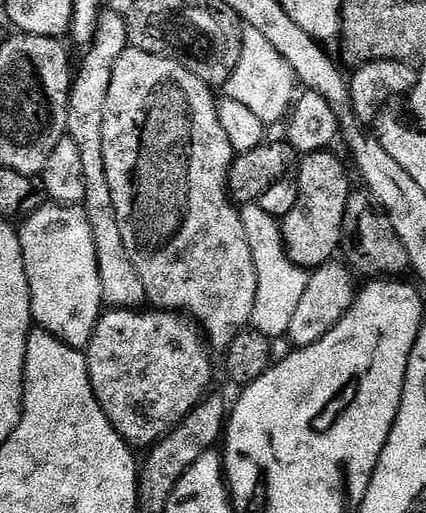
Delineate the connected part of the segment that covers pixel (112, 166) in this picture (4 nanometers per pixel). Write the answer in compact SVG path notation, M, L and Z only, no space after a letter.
M126 47L113 64L111 87L107 91L107 103L103 111L103 159L107 179L111 187L111 195L119 204L117 218L119 231L123 231L123 247L127 247L127 255L131 255L131 263L135 263L135 271L139 279L143 279L146 298L154 301L161 311L176 311L193 318L201 326L208 344L214 350L228 350L235 338L252 322L253 308L257 298L257 272L255 259L251 255L251 243L247 239L247 231L243 227L241 209L231 200L227 192L229 184L229 168L235 160L235 150L229 141L227 131L221 125L218 102L213 102L214 90L202 83L191 71L183 68L178 61L161 57L157 53L148 53L145 49Z

